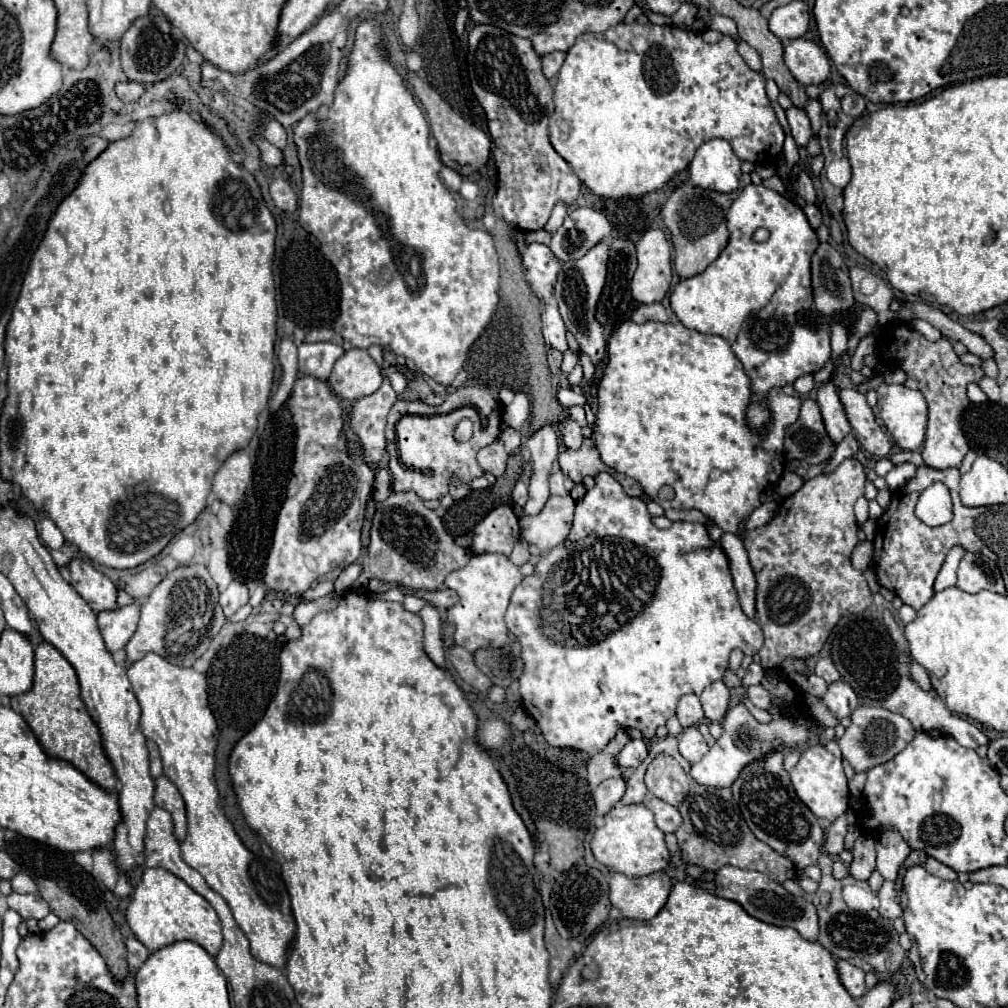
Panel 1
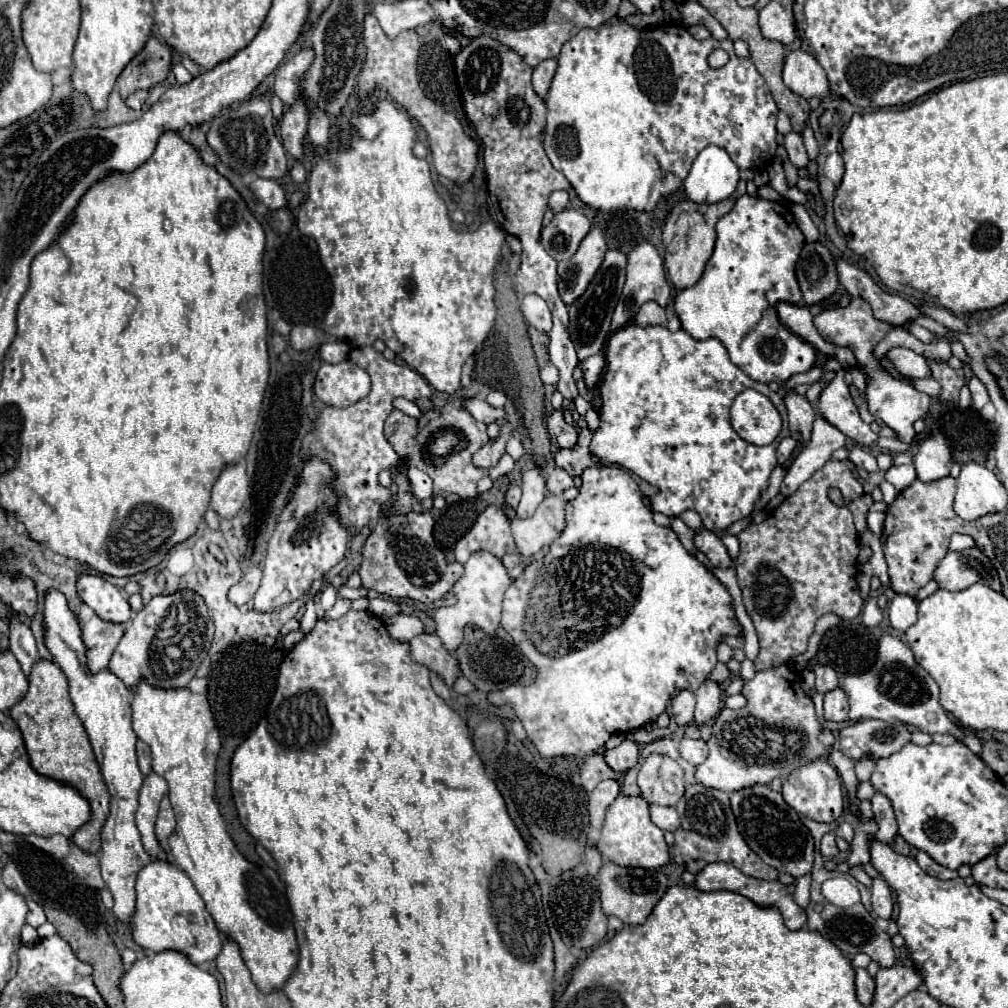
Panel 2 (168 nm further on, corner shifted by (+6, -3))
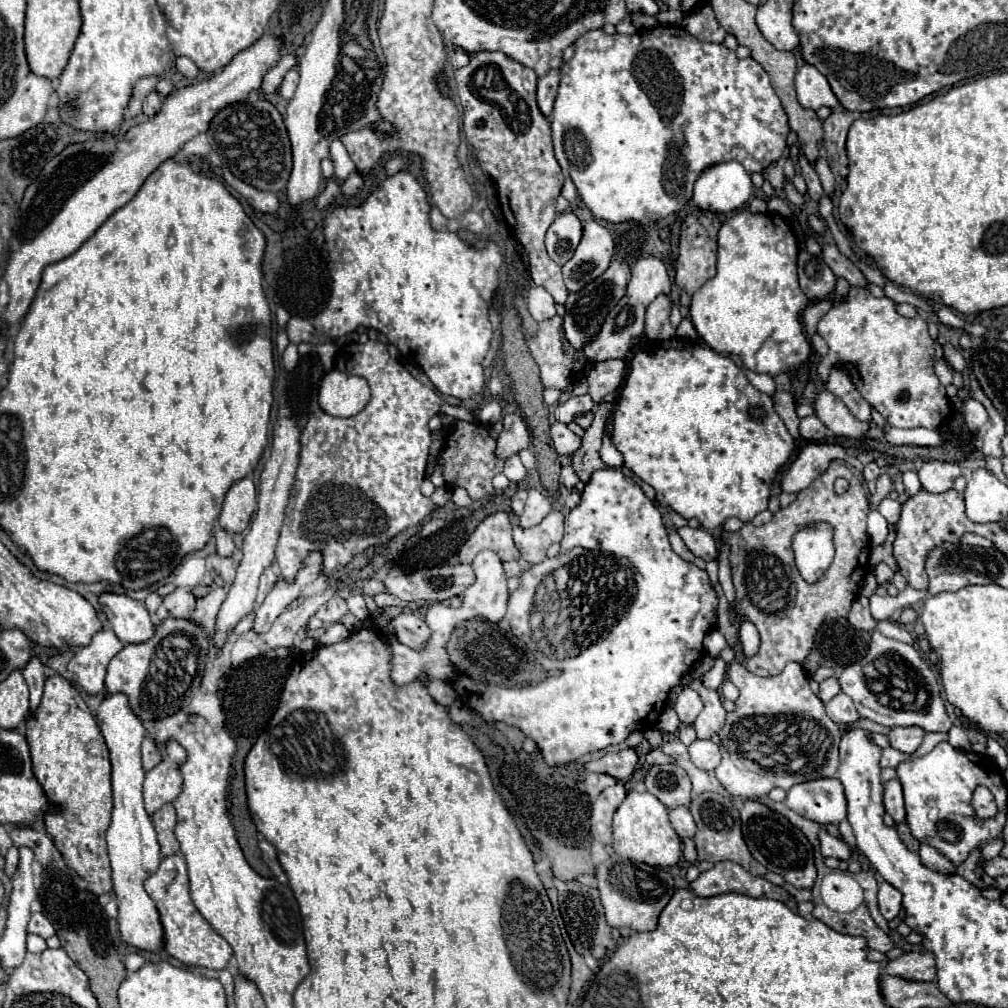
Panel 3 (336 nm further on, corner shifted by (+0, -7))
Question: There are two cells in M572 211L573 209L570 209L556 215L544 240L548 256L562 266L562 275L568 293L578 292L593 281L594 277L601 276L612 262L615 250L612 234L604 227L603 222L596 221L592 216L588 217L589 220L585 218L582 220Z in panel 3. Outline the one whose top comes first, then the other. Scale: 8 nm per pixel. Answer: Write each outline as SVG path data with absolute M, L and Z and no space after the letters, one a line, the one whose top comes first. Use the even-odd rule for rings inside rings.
M572 211L557 214L545 235L548 256L559 266L564 266L573 257L583 234L582 218L577 218Z
M589 216L583 218L583 234L573 257L562 266L562 275L568 293L578 292L599 277L612 262L614 241L603 222Z

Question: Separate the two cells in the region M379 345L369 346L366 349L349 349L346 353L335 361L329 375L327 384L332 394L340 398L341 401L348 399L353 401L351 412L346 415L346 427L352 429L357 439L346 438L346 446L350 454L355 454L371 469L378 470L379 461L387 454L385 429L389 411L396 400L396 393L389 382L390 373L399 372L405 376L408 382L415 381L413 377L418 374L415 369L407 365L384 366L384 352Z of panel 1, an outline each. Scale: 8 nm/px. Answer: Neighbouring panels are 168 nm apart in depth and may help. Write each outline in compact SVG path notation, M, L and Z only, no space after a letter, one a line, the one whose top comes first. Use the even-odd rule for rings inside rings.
M373 345L367 348L369 356L371 356L373 362L377 363L377 366L379 366L379 369L381 370L381 375L383 376L381 387L372 395L367 395L367 397L357 399L353 402L353 405L351 405L351 412L346 415L346 427L352 429L353 433L355 433L355 437L357 437L357 439L346 438L346 446L348 447L350 454L357 455L366 466L369 466L374 470L378 470L379 461L387 454L387 449L385 449L385 429L389 411L396 400L396 393L391 382L389 382L388 375L390 373L399 372L401 375L405 376L405 379L408 382L412 383L415 381L413 377L418 377L416 370L407 367L407 365L390 364L384 366L385 360L383 358L384 352L382 349L383 348L379 347L379 345Z
M349 349L335 361L327 384L341 401L372 395L381 387L383 376L366 349Z

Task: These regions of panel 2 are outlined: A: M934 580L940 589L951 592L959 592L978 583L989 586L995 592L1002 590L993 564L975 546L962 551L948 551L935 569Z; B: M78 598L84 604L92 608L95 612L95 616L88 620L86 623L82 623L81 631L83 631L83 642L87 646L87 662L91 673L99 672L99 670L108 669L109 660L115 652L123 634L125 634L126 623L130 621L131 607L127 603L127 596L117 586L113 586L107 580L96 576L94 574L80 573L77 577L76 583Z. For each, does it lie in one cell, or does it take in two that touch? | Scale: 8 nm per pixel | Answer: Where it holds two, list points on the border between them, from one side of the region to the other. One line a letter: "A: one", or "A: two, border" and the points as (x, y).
A: one
B: two, border (95, 615), (108, 621), (124, 624)

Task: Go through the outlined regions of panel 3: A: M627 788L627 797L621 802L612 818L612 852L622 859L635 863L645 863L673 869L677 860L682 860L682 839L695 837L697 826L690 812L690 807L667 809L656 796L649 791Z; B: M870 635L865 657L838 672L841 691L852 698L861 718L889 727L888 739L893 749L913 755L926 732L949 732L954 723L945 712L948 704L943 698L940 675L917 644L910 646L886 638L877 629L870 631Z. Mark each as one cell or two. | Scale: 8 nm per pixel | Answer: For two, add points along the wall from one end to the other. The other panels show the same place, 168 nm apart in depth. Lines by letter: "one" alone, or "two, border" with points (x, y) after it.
A: two, border (668, 809), (670, 825), (682, 838)
B: two, border (890, 729), (896, 726), (918, 725), (925, 733)

